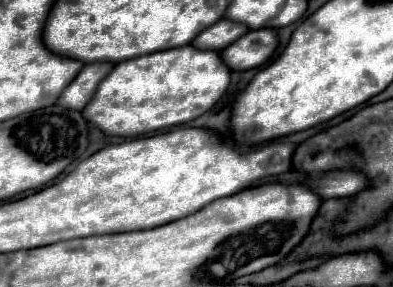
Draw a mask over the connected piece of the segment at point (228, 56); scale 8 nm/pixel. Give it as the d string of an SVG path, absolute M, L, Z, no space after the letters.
M274 28L250 30L246 36L222 50L222 60L232 70L250 70L266 64L278 48L278 32Z

